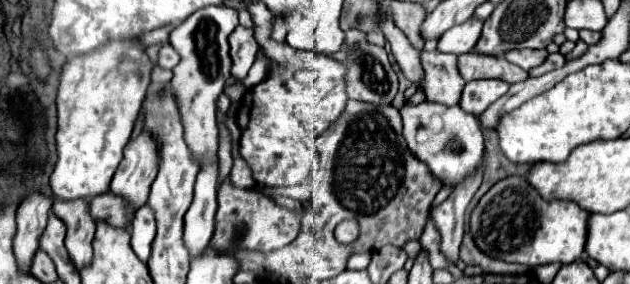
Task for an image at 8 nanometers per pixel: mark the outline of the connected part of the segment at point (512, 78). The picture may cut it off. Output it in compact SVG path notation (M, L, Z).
M475 51L459 55L459 71L465 81L473 79L501 79L509 85L521 83L529 77L527 71L509 63L503 57L479 57Z

